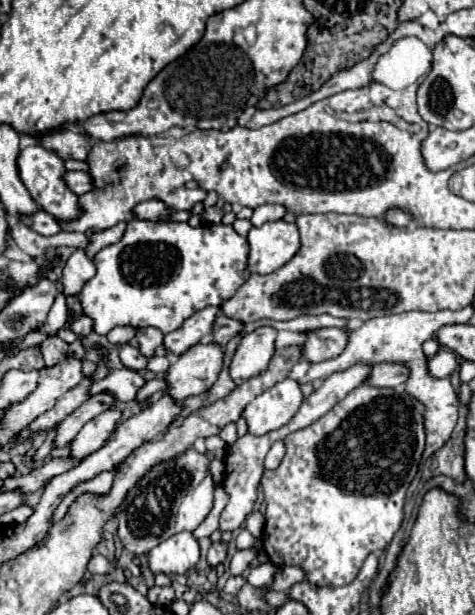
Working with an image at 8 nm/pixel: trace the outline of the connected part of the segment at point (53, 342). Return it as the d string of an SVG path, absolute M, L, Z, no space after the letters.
M50 336L42 346L40 346L42 354L44 354L44 362L46 366L56 366L56 362L60 362L60 358L66 358L68 354L68 344L64 340L60 340L58 336Z

